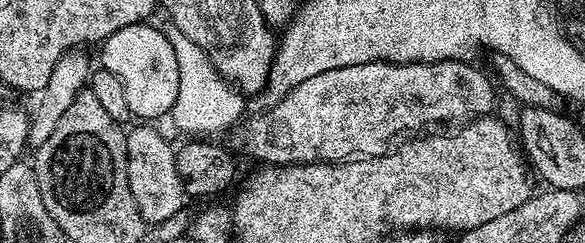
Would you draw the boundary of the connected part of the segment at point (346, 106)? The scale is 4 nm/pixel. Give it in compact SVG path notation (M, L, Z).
M442 57L436 63L382 63L382 62L374 62L374 63L367 63L366 65L350 65L349 67L343 67L342 69L330 69L330 73L318 73L318 77L310 77L310 81L302 81L296 87L292 89L290 93L286 93L286 97L282 97L282 101L278 101L278 105L274 105L273 107L269 107L267 109L261 110L259 113L260 115L256 115L253 117L252 120L249 121L248 124L245 125L244 128L240 131L240 143L244 146L244 151L248 155L253 155L254 158L260 159L256 161L263 161L265 164L268 165L283 165L286 163L351 163L353 159L375 159L377 155L385 154L386 148L389 146L387 145L391 139L399 140L401 137L407 136L409 133L420 133L423 132L425 129L431 128L428 127L431 123L456 123L452 125L463 125L473 119L479 119L481 117L488 117L495 112L497 98L498 98L498 91L497 88L493 85L492 88L491 83L488 81L487 77L483 75L482 72L479 71L476 67L471 67L468 63L459 63L461 60L456 57Z

